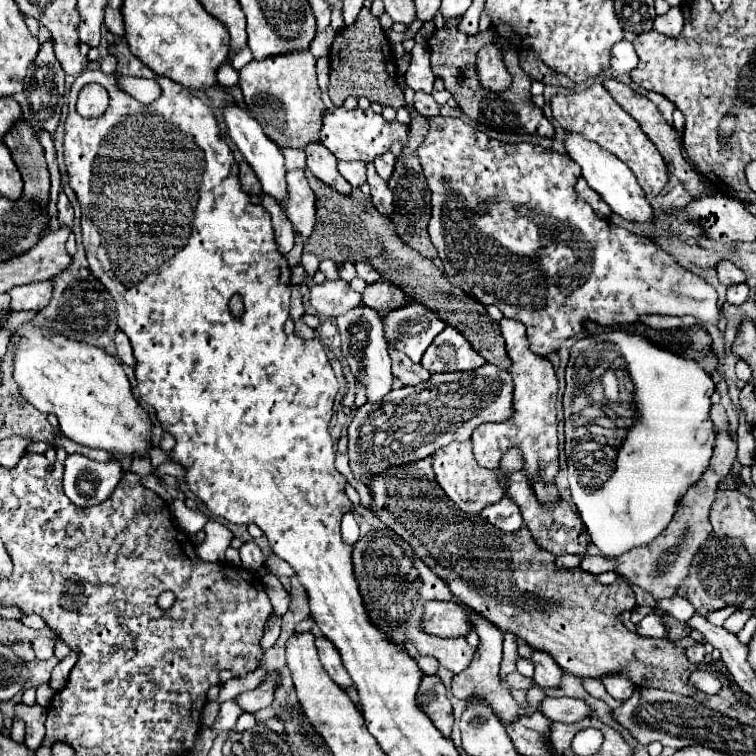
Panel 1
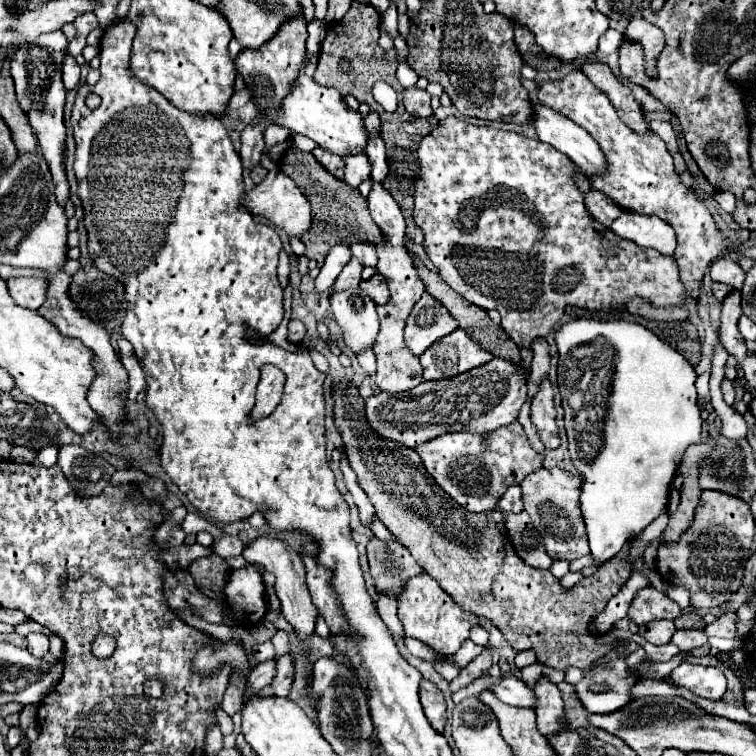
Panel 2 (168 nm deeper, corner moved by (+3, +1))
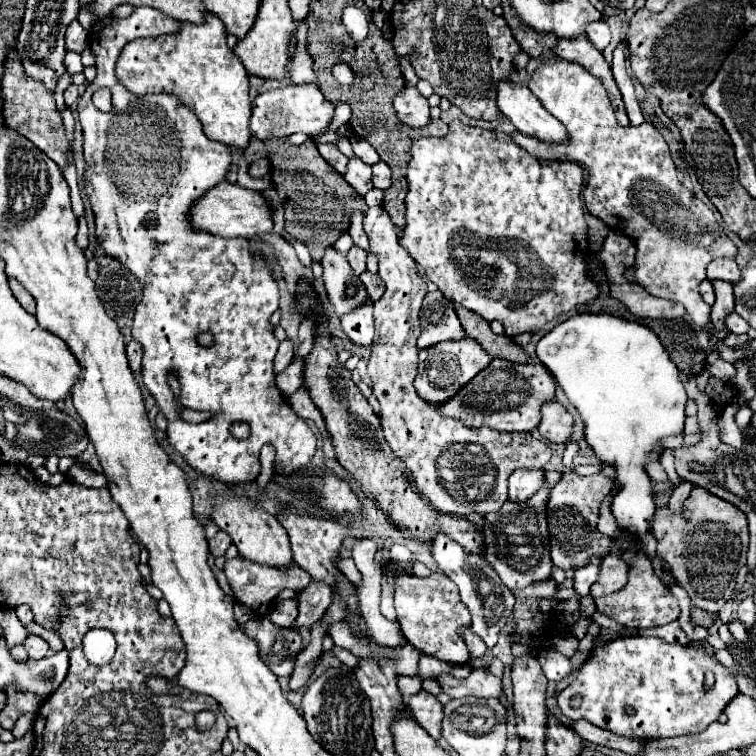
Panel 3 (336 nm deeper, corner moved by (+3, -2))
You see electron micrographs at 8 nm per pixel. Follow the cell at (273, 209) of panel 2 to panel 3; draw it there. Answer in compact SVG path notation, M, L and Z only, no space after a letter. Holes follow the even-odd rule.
M229 181L215 185L215 189L207 191L205 197L199 197L199 203L195 203L191 207L189 221L191 221L191 229L195 229L195 231L205 231L211 235L227 237L227 239L231 239L231 237L251 239L255 233L273 229L271 207L265 201L265 197L259 191L251 191L241 185L233 185Z

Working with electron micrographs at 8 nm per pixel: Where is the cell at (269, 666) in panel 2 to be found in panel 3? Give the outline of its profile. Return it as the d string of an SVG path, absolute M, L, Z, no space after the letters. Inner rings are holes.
M253 617L243 625L245 633L259 645L259 655L277 677L291 677L297 655L303 649L299 631L271 623L267 617Z

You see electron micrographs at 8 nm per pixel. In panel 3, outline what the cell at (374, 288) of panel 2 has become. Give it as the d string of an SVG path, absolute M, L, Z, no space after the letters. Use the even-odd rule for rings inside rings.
M365 271L365 273L361 275L361 281L363 281L363 285L365 285L365 289L367 289L367 293L369 293L369 297L371 297L373 301L377 301L377 299L383 295L385 285L383 285L383 281L381 281L379 275L373 275L373 273Z

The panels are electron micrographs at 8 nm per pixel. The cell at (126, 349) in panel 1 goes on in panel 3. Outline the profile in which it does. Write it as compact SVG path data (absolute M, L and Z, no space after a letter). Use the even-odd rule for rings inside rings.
M129 341L127 343L127 359L129 359L129 367L131 367L131 371L133 371L133 375L139 379L139 375L141 375L141 357L143 357L143 353L141 353L143 349L141 349L141 345L137 343L137 341Z

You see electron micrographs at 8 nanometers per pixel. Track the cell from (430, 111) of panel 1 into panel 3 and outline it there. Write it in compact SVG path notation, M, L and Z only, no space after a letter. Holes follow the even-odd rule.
M415 87L401 89L397 93L397 97L393 99L393 107L395 107L397 119L403 125L425 127L431 121L431 117L429 117L429 103Z

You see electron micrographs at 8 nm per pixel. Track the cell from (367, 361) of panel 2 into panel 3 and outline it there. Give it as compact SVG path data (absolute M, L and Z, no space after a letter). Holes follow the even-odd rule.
M369 299L367 305L361 305L359 309L351 309L351 313L345 313L341 317L343 329L355 345L371 345L371 341L373 341L371 305L373 305L373 301Z

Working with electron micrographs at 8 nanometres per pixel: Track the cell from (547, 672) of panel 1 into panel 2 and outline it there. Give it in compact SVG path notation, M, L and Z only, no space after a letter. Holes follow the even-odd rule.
M539 678L533 690L539 698L539 706L535 708L537 730L541 734L553 734L561 730L559 720L565 716L565 712L563 712L563 700L561 700L561 692L557 684L553 684L549 678Z

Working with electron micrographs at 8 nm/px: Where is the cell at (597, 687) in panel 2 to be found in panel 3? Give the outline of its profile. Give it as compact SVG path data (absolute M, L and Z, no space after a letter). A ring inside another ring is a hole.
M631 635L595 647L579 669L579 685L567 685L557 703L571 721L585 719L615 735L643 739L701 733L719 719L737 693L733 675L719 665L715 655L681 643L667 643L659 637ZM707 669L715 673L715 685L709 691L705 689ZM573 697L581 697L579 709L571 707Z

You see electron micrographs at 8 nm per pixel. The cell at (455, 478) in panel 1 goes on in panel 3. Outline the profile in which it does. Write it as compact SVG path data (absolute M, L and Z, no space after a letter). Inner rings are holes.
M371 207L365 213L363 229L369 237L371 253L379 257L379 277L385 283L385 293L379 301L375 301L375 339L371 345L369 357L369 377L373 381L373 395L379 399L379 421L383 435L405 467L409 469L409 477L413 485L417 485L419 493L423 493L431 505L445 513L469 515L469 513L489 513L497 511L507 501L507 479L517 467L545 467L551 459L551 447L541 439L535 439L531 433L499 433L491 427L467 427L463 421L453 417L443 417L435 407L427 405L417 391L413 389L413 379L417 375L417 337L419 337L419 311L421 301L427 293L427 285L419 267L409 257L409 253L399 245L399 237L395 225L383 207Z

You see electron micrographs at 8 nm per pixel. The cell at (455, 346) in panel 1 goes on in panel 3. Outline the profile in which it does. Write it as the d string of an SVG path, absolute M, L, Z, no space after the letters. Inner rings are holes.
M463 337L459 341L443 341L439 345L433 345L431 349L419 351L419 373L413 381L415 391L431 405L441 405L449 401L467 381L471 381L479 371L483 371L491 363L491 357L477 345L477 341L471 341L469 337Z

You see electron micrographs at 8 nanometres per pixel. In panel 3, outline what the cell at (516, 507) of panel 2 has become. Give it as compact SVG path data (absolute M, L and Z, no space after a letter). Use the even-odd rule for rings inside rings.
M515 469L509 477L509 497L525 501L543 485L543 469Z

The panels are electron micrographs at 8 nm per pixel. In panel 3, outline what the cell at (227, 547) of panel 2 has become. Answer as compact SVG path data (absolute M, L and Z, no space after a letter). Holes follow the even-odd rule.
M217 531L217 535L209 541L211 555L215 555L215 557L225 555L225 551L229 549L229 545L231 545L231 537L229 537L225 531Z

